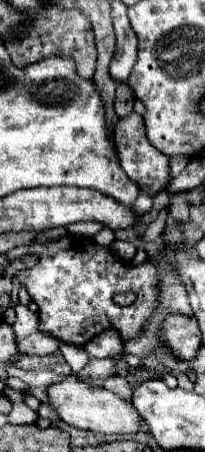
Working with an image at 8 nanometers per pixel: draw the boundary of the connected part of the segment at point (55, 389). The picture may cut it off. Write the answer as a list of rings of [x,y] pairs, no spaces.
[[[75,374],[67,376],[65,380],[51,384],[47,388],[47,404],[55,410],[57,418],[61,418],[65,424],[81,430],[101,432],[101,434],[129,434],[137,432],[141,426],[139,412],[119,396],[107,392],[105,388],[97,388],[91,384],[85,384]]]

